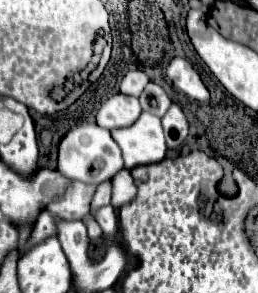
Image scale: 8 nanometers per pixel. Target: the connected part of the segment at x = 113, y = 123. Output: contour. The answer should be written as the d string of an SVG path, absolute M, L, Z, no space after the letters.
M115 94L99 108L97 124L107 130L125 128L125 126L131 126L139 116L141 116L141 106L137 98Z

